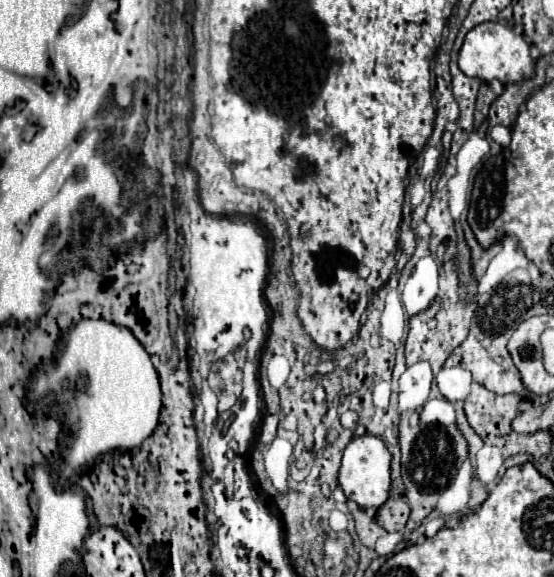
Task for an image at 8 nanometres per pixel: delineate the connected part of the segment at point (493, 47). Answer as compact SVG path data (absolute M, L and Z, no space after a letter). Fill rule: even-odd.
M483 22L475 26L463 40L459 50L459 68L467 76L475 76L483 82L499 80L499 82L519 82L535 76L535 62L529 56L529 44L523 36L515 34L511 28L499 22Z

